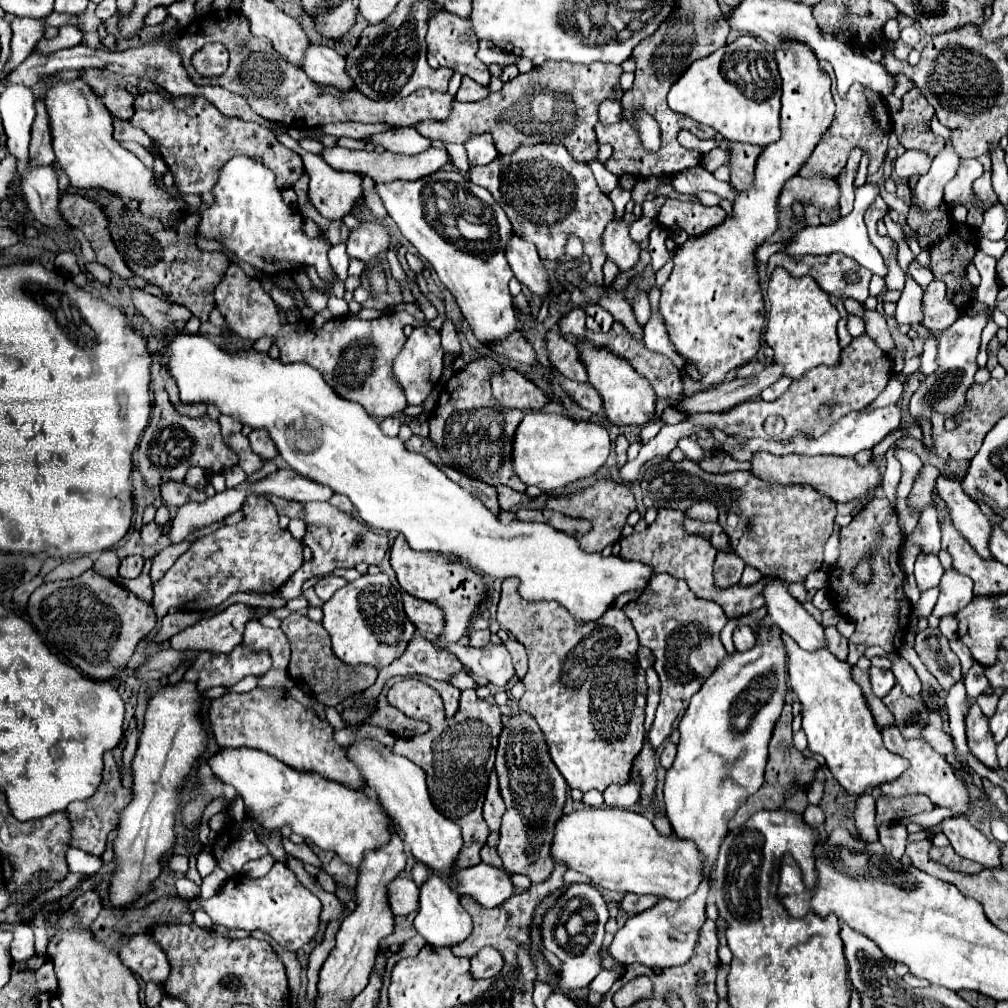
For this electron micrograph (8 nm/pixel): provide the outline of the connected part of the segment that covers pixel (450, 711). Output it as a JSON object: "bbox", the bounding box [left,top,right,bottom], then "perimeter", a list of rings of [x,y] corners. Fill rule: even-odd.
{"bbox":[417,676,461,716],"perimeter":[[[417,676],[417,678],[419,678],[421,682],[425,682],[425,684],[429,684],[431,688],[435,688],[435,690],[441,694],[443,702],[445,702],[445,712],[447,712],[447,716],[455,716],[455,712],[459,710],[459,696],[461,696],[461,690],[455,688],[455,686],[451,686],[449,682],[431,680],[431,678],[427,678],[427,676]]]}

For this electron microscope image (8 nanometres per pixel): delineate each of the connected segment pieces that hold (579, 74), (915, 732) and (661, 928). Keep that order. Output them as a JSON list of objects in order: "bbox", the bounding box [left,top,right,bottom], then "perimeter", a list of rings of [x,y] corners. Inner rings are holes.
[{"bbox":[415,60,623,162],"perimeter":[[[547,60],[541,66],[529,70],[527,74],[519,74],[517,78],[505,82],[503,90],[489,94],[485,100],[479,102],[457,102],[453,100],[451,116],[447,120],[435,122],[435,120],[421,120],[421,124],[415,124],[415,130],[431,140],[441,140],[441,142],[459,142],[465,144],[469,138],[477,134],[489,132],[493,136],[493,144],[499,154],[511,154],[519,146],[531,146],[539,142],[549,142],[549,144],[561,144],[569,150],[569,154],[579,160],[579,162],[593,162],[597,160],[597,150],[599,144],[595,140],[595,122],[597,122],[597,108],[605,98],[615,98],[621,100],[623,90],[619,86],[623,70],[621,66],[613,64],[603,64],[603,62],[593,62],[593,64],[571,64],[571,62],[553,62]]]},{"bbox":[883,684,927,738],"perimeter":[[[899,684],[891,688],[891,692],[883,698],[887,708],[895,714],[897,728],[903,732],[905,738],[917,738],[921,736],[921,724],[917,720],[927,720],[927,714],[923,714],[923,704],[905,696]]]},{"bbox":[607,882,709,968],"perimeter":[[[701,882],[695,894],[689,896],[689,900],[673,902],[673,900],[661,900],[655,908],[649,908],[625,922],[623,928],[615,934],[613,942],[609,944],[607,952],[619,962],[619,964],[633,964],[641,962],[649,968],[669,968],[687,962],[693,956],[699,928],[705,922],[705,898],[709,894],[709,882]]]}]

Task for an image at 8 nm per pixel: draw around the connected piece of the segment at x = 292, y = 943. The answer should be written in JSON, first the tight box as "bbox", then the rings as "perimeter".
{"bbox":[203,862,321,952],"perimeter":[[[275,862],[263,878],[247,878],[245,874],[229,878],[215,896],[203,902],[203,908],[213,924],[243,928],[249,932],[259,928],[271,934],[281,946],[297,952],[303,944],[311,942],[319,930],[321,902],[295,876],[291,876],[291,870],[283,862]]]}

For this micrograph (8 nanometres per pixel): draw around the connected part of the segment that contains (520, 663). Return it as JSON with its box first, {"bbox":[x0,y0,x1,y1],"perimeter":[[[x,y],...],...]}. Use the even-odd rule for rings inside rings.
{"bbox":[505,640,527,678],"perimeter":[[[509,640],[509,642],[505,642],[505,646],[507,646],[507,650],[513,656],[513,666],[515,666],[517,678],[523,678],[527,674],[527,654],[525,654],[525,648],[517,640]]]}

